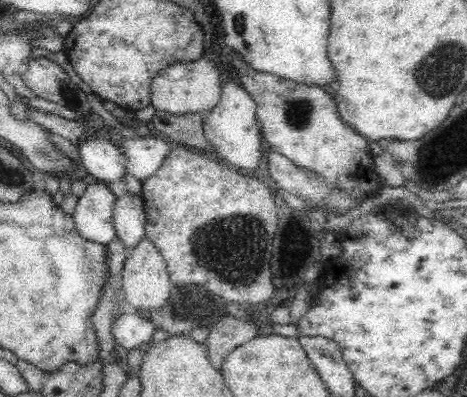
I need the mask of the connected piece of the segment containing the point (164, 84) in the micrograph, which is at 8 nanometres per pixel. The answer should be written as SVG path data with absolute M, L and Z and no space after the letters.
M204 53L204 56L196 62L174 62L174 64L166 66L152 80L150 86L151 105L156 112L168 112L173 116L208 112L220 100L222 88L220 76L218 68L210 60L208 53Z

